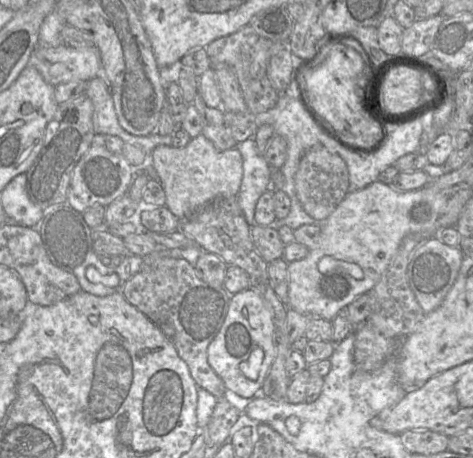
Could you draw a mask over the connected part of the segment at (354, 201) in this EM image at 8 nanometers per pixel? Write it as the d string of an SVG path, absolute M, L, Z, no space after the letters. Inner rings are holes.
M378 180L363 189L349 191L336 209L318 224L322 234L320 246L310 250L305 258L288 263L288 308L301 314L332 321L342 308L378 283L405 236L425 230L438 230L436 222L444 212L450 196L428 186L398 191Z

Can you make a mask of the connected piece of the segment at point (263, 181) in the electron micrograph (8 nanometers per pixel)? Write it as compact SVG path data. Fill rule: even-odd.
M253 138L237 142L242 157L243 177L237 194L237 202L249 226L257 225L254 220L255 207L260 196L267 190L272 168L263 155L259 154Z

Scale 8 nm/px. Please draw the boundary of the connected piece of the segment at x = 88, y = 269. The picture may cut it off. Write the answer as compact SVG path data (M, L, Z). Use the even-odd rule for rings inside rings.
M68 202L52 205L43 211L43 218L37 226L32 226L35 228L43 241L44 248L50 259L50 261L57 267L72 273L78 280L81 290L88 292L96 296L107 296L113 293L121 293L123 291L123 286L119 284L119 276L109 266L105 266L101 260L100 256L97 255L93 249L91 232L92 229L85 222L82 213L75 210Z

